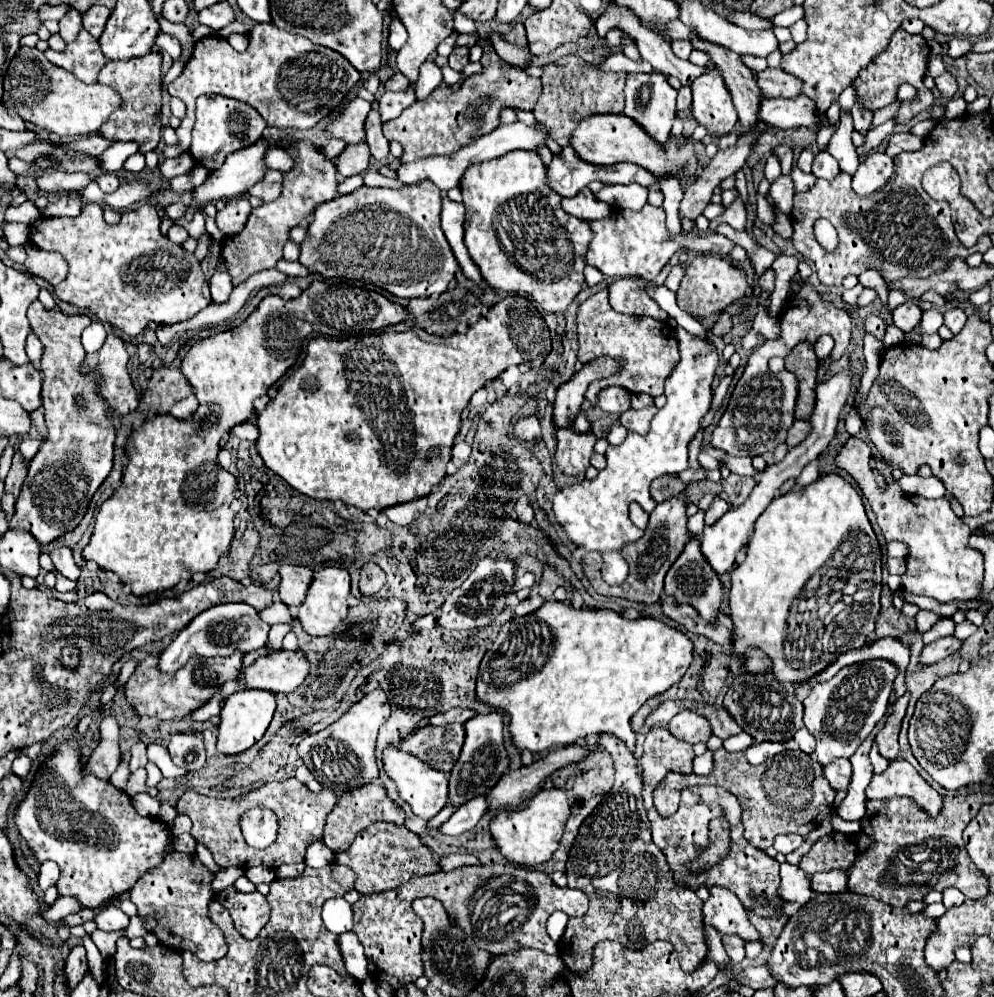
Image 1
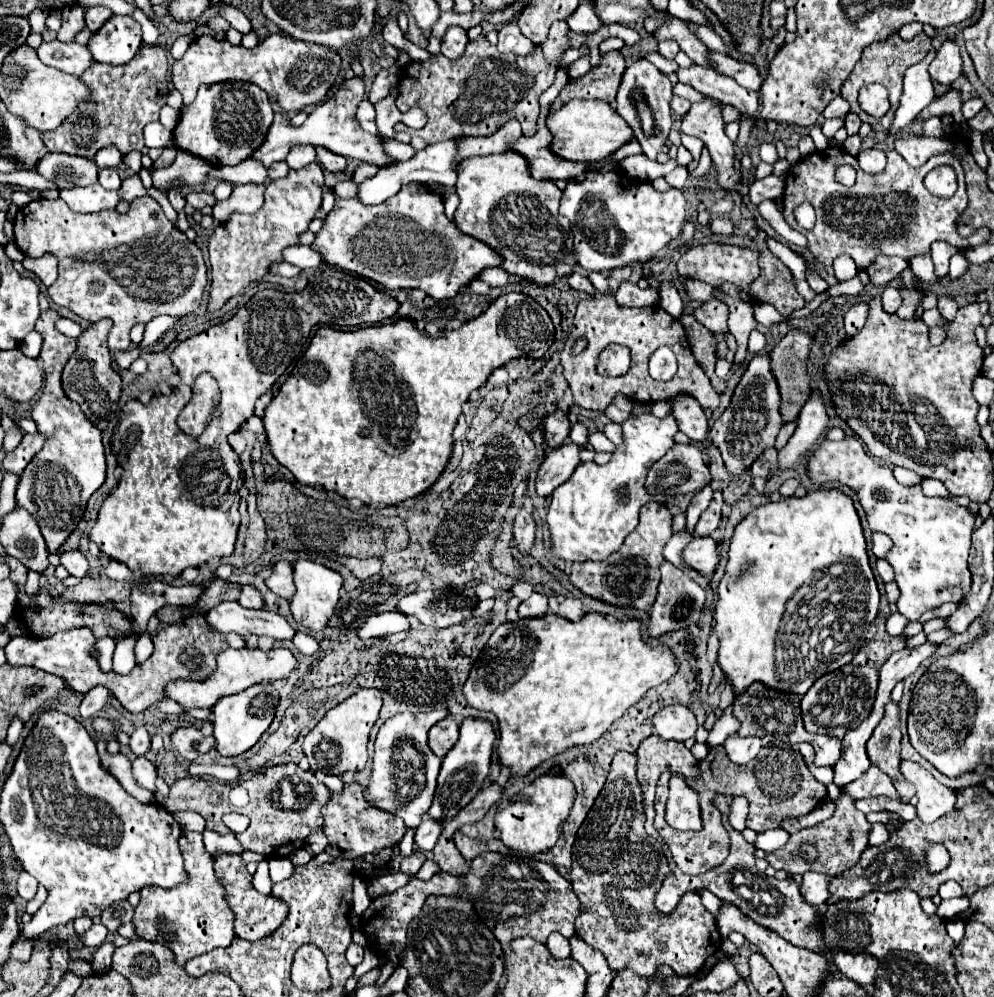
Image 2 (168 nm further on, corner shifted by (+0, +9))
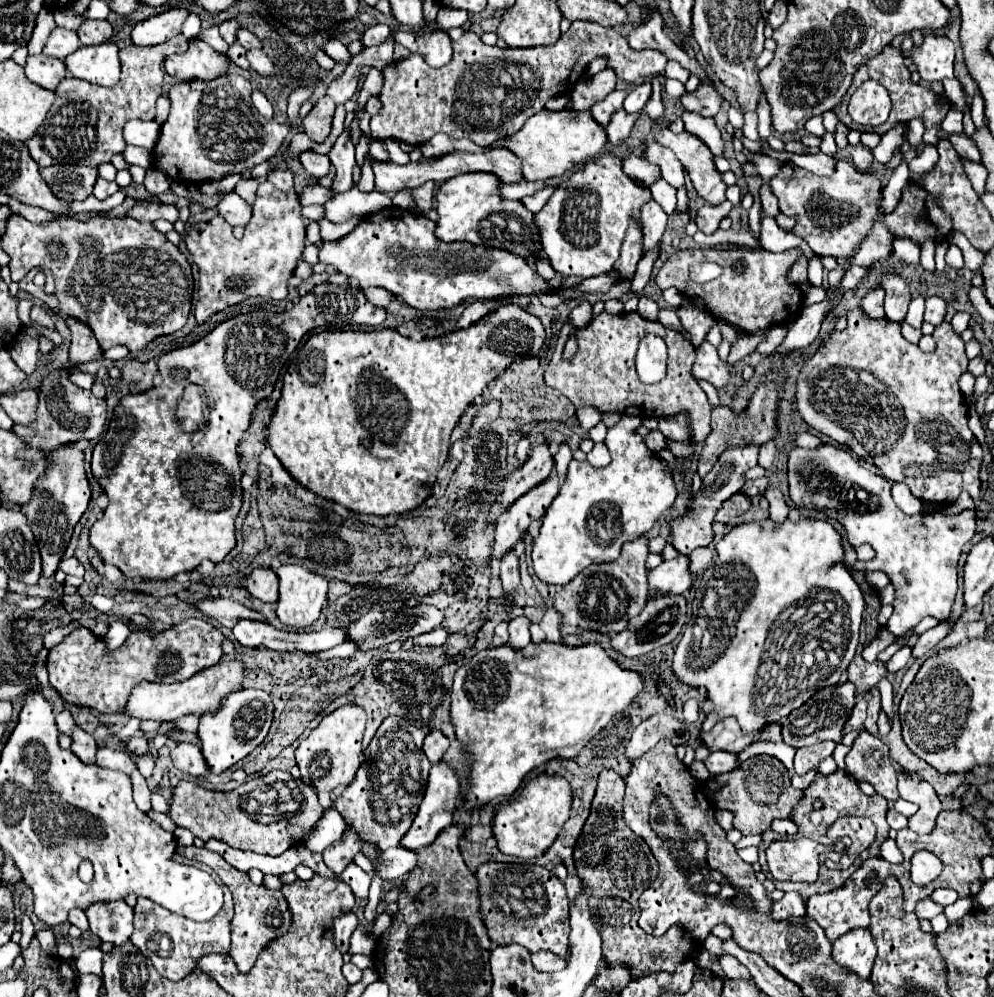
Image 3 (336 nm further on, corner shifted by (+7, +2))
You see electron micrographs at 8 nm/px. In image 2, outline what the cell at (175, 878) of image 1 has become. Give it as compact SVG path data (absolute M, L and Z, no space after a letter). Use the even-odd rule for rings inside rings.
M185 832L179 840L181 854L185 858L185 884L177 888L143 888L141 902L135 908L133 924L141 938L159 942L173 950L177 964L185 966L193 956L201 956L215 948L225 948L235 938L233 932L233 912L225 902L225 890L217 882L213 872L213 856L207 854L203 838L197 832Z

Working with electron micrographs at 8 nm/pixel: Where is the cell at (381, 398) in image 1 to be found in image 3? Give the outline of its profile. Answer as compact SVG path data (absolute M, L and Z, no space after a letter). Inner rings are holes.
M502 305L498 311L488 313L482 317L478 323L474 323L468 329L452 331L444 339L430 339L430 341L412 341L408 337L402 337L394 329L376 329L376 331L320 331L310 335L306 345L296 353L294 361L288 365L286 375L284 375L284 387L282 387L282 397L274 409L272 421L268 425L268 445L280 459L280 463L286 467L286 471L296 479L300 485L306 489L314 491L316 495L336 501L344 507L348 507L354 513L364 513L364 515L378 515L386 517L392 513L408 513L418 509L432 493L432 487L436 483L436 473L442 469L448 457L448 447L450 447L450 433L456 427L458 419L462 417L464 409L478 397L482 391L488 387L492 379L498 377L502 369L506 369L518 355L536 355L542 345L544 345L546 333L534 315L528 315L524 309L518 305Z

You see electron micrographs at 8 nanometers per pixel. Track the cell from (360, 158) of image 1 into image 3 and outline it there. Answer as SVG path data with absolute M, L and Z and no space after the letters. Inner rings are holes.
M304 151L304 153L298 155L298 159L300 159L302 167L310 175L314 175L314 177L324 177L330 171L330 159L328 159L328 155L318 155L314 151Z

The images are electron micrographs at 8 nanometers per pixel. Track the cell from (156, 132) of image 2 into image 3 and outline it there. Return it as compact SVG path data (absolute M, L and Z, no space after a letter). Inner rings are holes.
M128 145L124 151L124 161L128 165L140 165L144 169L148 169L152 165L152 151L148 149L142 149L142 147L134 147L134 145Z

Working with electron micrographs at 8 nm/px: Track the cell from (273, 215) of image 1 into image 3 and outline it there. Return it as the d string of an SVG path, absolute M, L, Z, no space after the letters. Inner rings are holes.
M264 181L258 187L254 215L246 225L242 239L232 235L232 227L220 215L214 215L206 223L200 221L188 227L184 243L200 273L198 303L194 309L198 323L204 323L210 315L250 297L284 299L288 295L288 281L306 247L306 223L302 221L300 211L302 207L296 189L284 193Z

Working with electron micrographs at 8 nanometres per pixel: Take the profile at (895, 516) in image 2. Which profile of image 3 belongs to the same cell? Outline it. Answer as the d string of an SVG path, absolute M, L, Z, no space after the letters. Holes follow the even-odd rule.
M820 445L816 449L794 447L788 455L790 499L796 507L824 511L846 529L848 543L858 549L868 543L876 551L872 561L860 561L866 573L872 569L888 573L896 587L894 613L886 629L896 637L916 627L924 617L946 621L958 591L958 559L964 545L976 533L976 513L972 509L960 515L918 513L904 515L890 497L890 481L864 469L846 449Z

